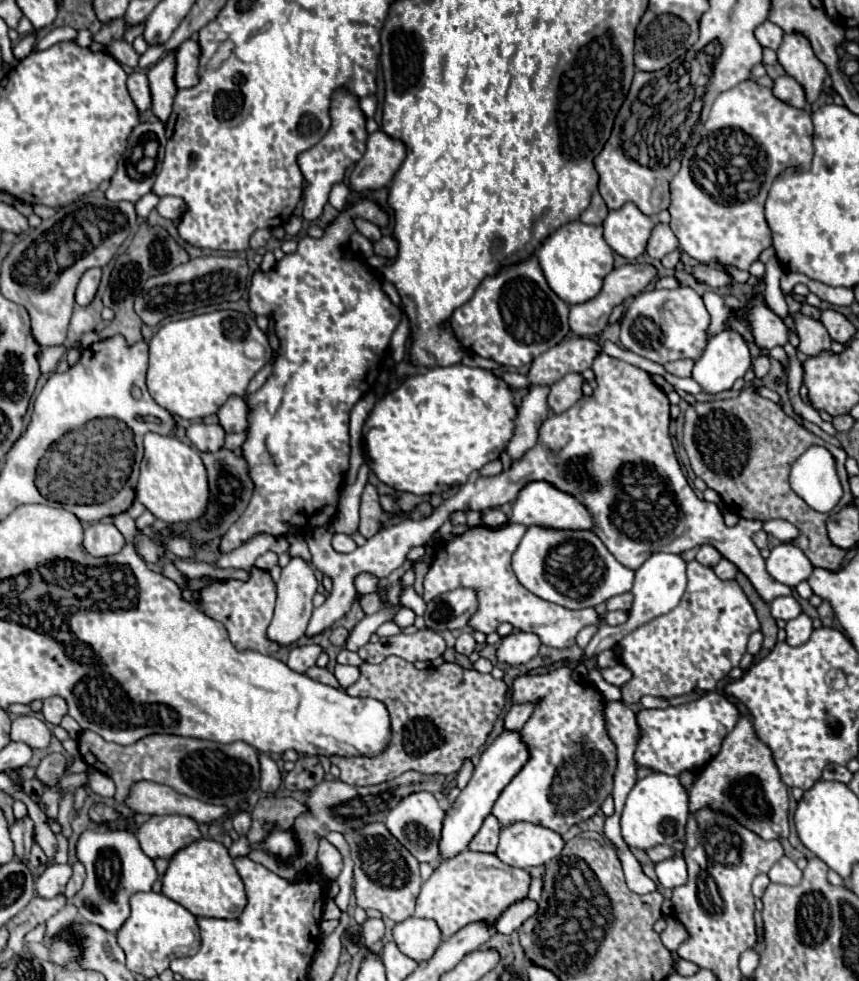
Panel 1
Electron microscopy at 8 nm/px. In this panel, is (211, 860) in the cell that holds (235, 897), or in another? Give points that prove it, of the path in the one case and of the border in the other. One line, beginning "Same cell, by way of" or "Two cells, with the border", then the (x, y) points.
Same cell, by way of (232, 892)

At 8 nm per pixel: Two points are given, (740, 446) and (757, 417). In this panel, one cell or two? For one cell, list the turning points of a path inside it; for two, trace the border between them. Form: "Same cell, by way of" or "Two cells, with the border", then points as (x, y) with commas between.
Same cell, by way of (752, 435)

